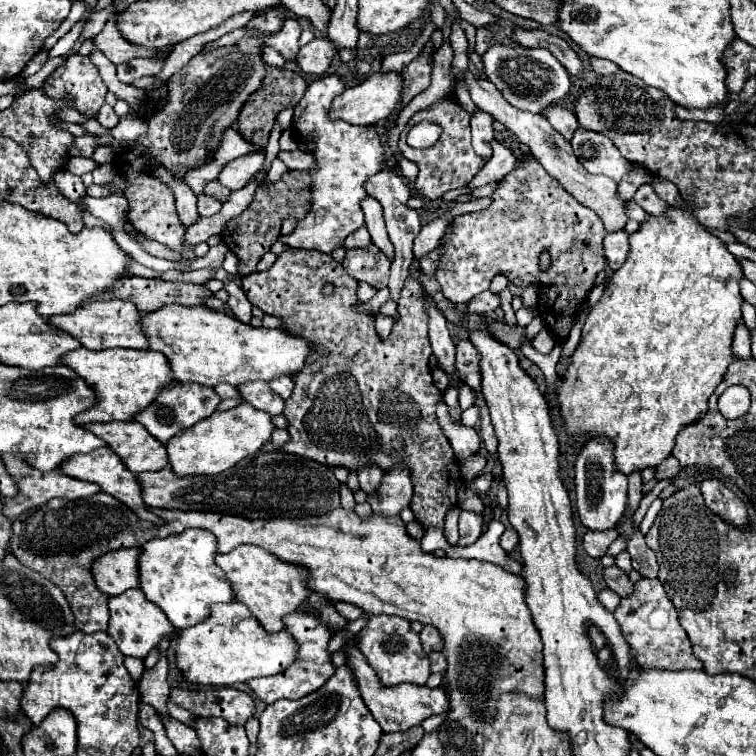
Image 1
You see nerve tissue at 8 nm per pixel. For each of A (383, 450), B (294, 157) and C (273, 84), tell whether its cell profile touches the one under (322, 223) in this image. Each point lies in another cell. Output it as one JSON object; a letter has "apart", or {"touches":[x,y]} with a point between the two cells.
{"A":{"touches":[311,249]},"B":{"touches":[313,162]},"C":{"touches":[301,97]}}

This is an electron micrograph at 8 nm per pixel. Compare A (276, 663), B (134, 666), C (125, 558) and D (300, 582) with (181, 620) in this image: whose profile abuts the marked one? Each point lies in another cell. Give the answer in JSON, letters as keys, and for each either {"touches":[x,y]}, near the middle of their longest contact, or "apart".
{"A":{"touches":[209,614]},"B":"apart","C":{"touches":[138,566]},"D":{"touches":[226,576]}}

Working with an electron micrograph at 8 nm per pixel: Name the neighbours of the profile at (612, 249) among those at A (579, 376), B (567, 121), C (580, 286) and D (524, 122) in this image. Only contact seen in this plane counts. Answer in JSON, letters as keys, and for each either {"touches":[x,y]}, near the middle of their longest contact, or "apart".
{"A":{"touches":[626,257]},"B":"apart","C":{"touches":[604,252]},"D":{"touches":[615,231]}}

